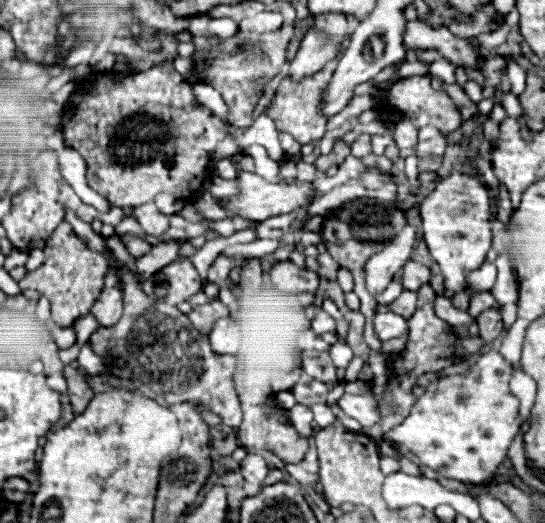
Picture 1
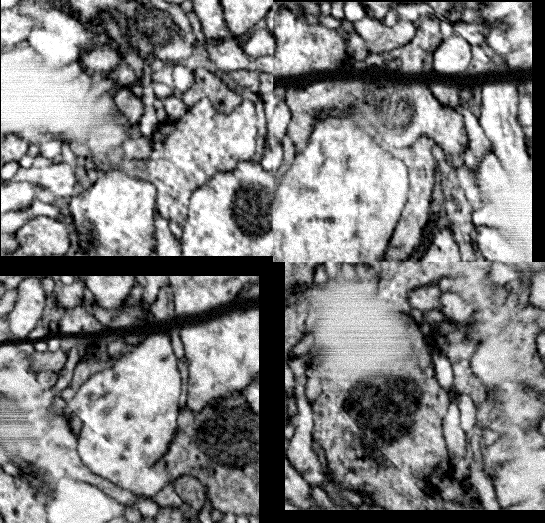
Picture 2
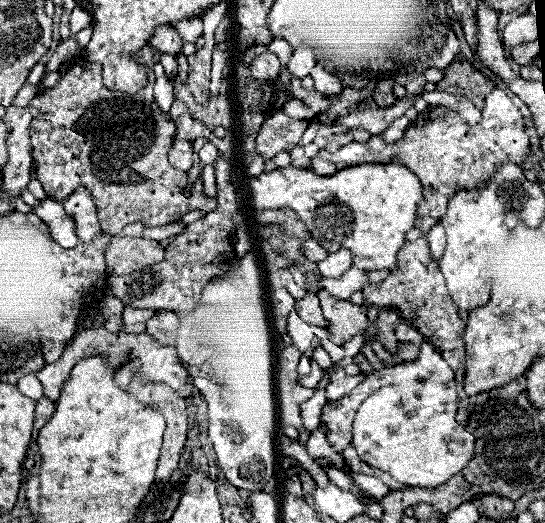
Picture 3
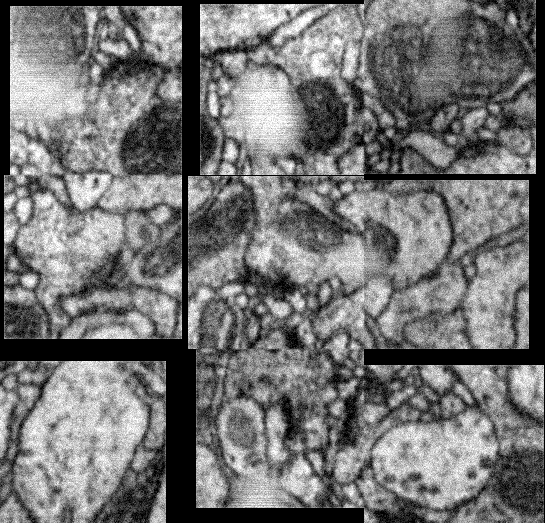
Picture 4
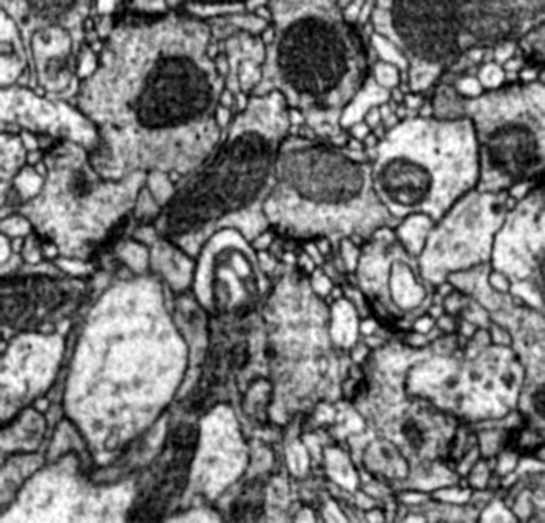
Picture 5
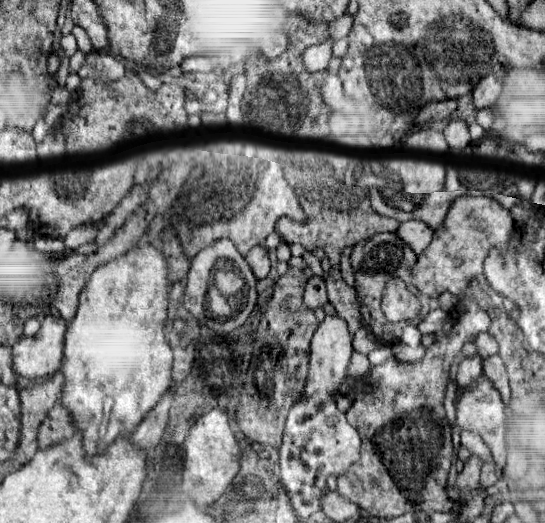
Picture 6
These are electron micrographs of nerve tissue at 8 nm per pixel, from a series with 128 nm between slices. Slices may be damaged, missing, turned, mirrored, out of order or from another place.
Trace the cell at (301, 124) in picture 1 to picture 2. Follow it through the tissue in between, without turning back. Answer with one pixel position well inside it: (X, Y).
(523, 366)

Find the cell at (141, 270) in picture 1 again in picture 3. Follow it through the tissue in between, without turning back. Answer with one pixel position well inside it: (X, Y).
(125, 255)

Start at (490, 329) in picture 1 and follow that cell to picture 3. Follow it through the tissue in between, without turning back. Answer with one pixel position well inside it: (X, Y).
(408, 351)

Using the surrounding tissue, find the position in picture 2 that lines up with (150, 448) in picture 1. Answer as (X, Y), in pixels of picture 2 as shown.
(372, 202)

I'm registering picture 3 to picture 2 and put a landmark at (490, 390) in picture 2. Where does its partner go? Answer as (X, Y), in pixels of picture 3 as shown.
(210, 116)

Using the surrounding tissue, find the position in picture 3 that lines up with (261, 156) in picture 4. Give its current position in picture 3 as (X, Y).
(218, 136)

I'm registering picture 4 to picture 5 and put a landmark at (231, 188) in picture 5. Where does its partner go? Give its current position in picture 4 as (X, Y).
(220, 238)

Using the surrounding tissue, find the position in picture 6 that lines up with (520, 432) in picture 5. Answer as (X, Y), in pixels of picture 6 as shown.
(505, 454)

